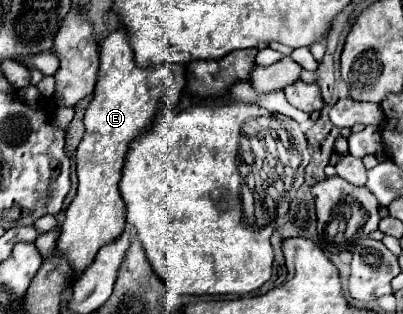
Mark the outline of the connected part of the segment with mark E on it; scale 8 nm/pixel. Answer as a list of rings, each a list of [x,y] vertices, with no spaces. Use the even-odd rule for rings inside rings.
[[[124,26],[118,30],[110,32],[102,42],[100,42],[100,72],[98,72],[98,82],[94,90],[94,100],[90,102],[86,116],[84,116],[84,138],[76,148],[74,160],[76,160],[76,174],[78,174],[78,190],[72,200],[72,204],[66,208],[66,220],[62,222],[62,234],[56,242],[56,248],[64,252],[64,256],[70,260],[74,274],[82,274],[84,268],[94,260],[96,252],[100,246],[116,240],[124,228],[126,228],[126,204],[120,194],[120,178],[122,178],[122,168],[126,162],[126,154],[130,150],[130,144],[146,130],[156,120],[156,114],[166,106],[170,94],[174,98],[180,98],[180,90],[184,88],[184,66],[180,64],[166,64],[166,66],[154,66],[154,68],[138,68],[134,62],[134,52],[130,46],[130,34]]]

